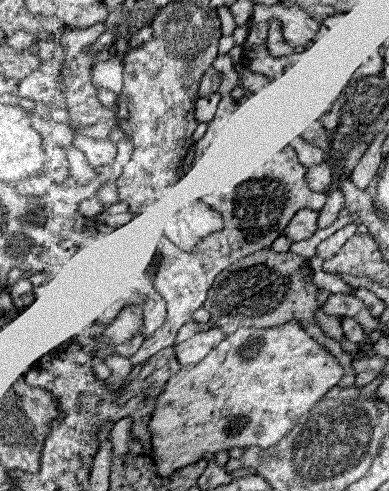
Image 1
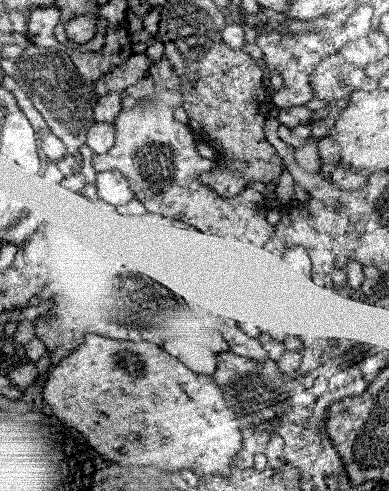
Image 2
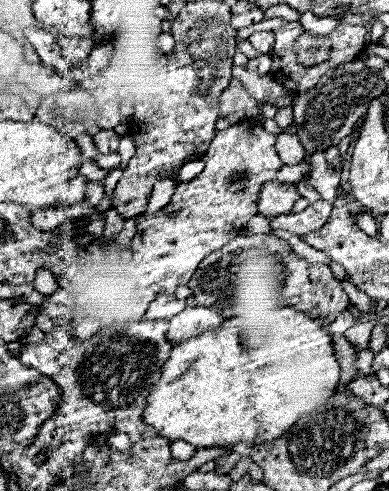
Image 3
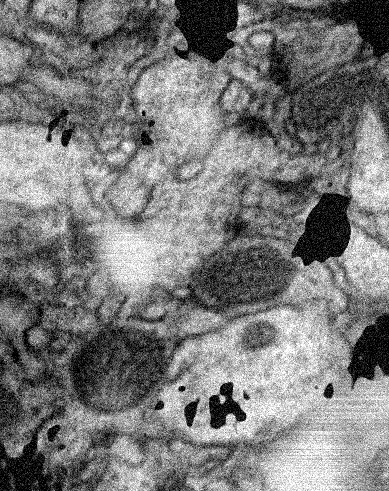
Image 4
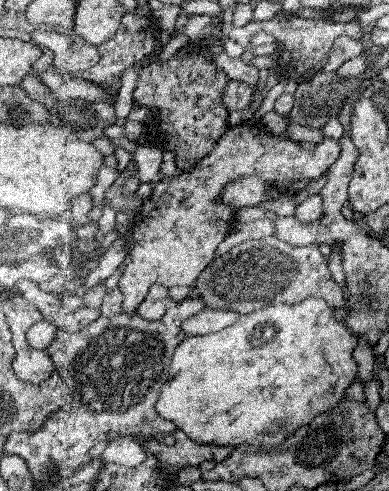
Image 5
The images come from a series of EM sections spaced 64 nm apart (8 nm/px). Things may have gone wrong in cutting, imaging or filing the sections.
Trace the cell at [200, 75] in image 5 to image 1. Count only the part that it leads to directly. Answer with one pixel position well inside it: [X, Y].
[159, 112]

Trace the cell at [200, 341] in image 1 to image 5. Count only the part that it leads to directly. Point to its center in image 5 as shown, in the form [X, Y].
[207, 322]

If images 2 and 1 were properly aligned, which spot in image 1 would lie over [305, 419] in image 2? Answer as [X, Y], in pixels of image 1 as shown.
[90, 408]

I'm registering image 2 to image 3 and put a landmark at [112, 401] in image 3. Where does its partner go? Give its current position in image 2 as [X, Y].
[266, 429]

